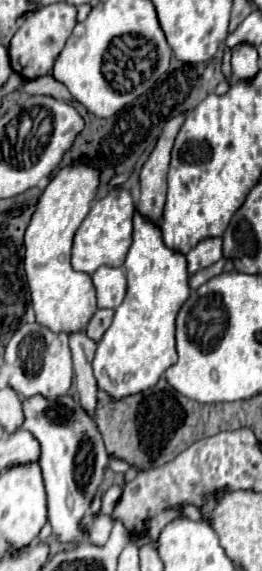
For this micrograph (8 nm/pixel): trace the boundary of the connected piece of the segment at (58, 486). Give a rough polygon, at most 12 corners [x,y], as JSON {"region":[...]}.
{"region":[[22,398],[40,444],[48,522],[80,542],[78,522],[110,460],[94,418],[60,406]]}

